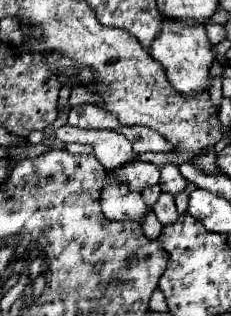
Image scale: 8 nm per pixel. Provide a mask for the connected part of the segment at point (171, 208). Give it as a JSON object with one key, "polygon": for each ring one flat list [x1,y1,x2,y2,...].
{"polygon":[[162,193,160,199,154,205,154,213,156,213,156,217,158,217,158,221,162,225,170,225,172,221,176,221,178,219,178,213,176,213,174,197,168,195,168,193]]}

